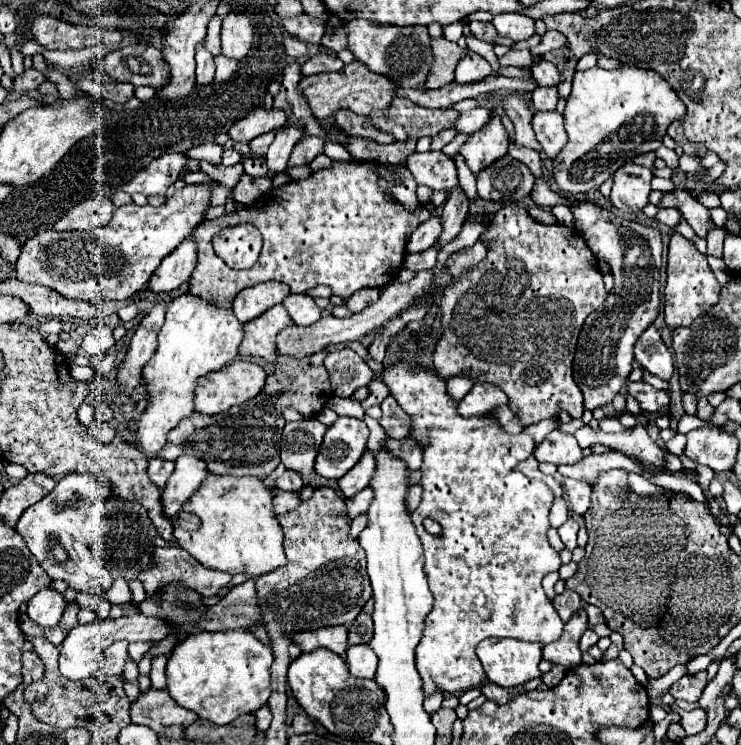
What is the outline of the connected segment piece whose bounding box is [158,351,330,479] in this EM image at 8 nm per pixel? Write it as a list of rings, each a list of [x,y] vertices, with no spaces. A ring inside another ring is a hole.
[[[322,351],[302,359],[280,355],[278,367],[268,377],[260,397],[214,417],[192,413],[190,417],[178,423],[180,427],[168,433],[168,441],[164,449],[158,453],[158,457],[174,461],[178,455],[188,453],[200,457],[206,463],[208,471],[214,475],[234,475],[234,477],[254,475],[258,479],[264,479],[280,463],[278,457],[280,435],[284,429],[282,409],[294,407],[306,417],[316,417],[322,411],[322,401],[326,401],[328,397],[330,397],[330,381],[326,367],[322,365]]]

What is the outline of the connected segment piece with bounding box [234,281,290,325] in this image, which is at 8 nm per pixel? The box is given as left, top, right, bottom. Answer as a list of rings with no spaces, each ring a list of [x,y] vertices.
[[[268,281],[246,291],[240,291],[234,299],[234,315],[244,325],[256,317],[260,317],[270,307],[282,303],[290,295],[290,289],[280,281]]]

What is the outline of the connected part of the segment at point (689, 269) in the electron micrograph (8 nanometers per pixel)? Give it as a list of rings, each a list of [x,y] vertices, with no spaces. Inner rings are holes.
[[[672,233],[668,245],[668,279],[664,289],[664,319],[667,325],[671,328],[688,327],[694,317],[702,315],[716,303],[720,289],[722,287],[708,267],[706,257],[696,249],[696,245],[690,239]]]

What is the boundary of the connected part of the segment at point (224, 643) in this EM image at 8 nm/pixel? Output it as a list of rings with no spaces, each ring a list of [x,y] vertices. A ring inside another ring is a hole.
[[[200,631],[172,649],[166,665],[168,693],[180,707],[194,711],[198,717],[226,725],[244,713],[254,713],[268,701],[272,693],[270,665],[272,651],[250,631]]]

